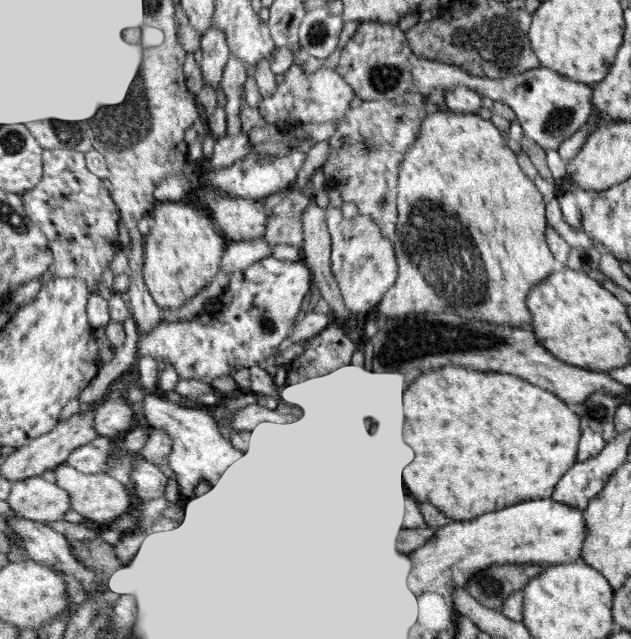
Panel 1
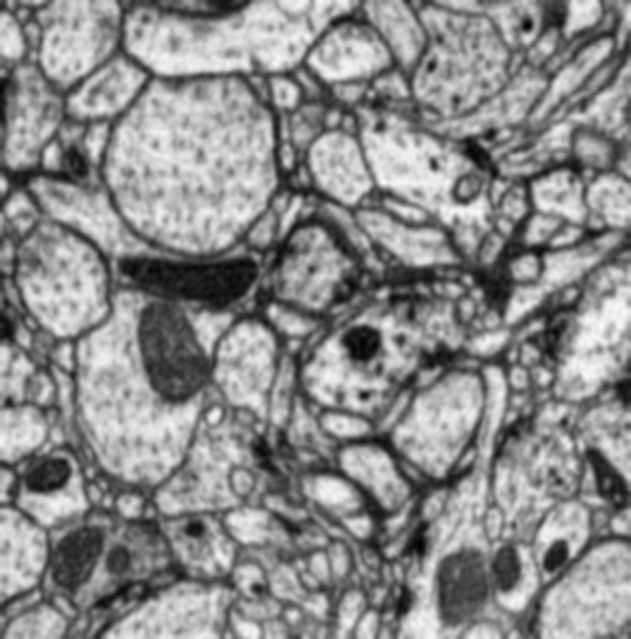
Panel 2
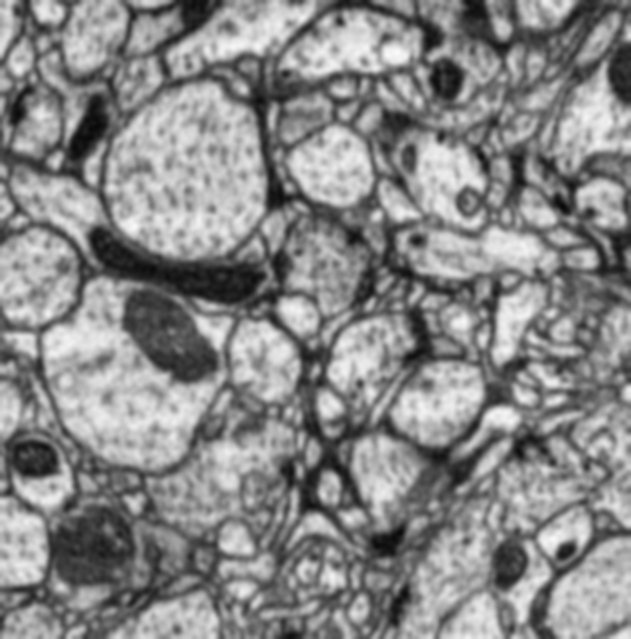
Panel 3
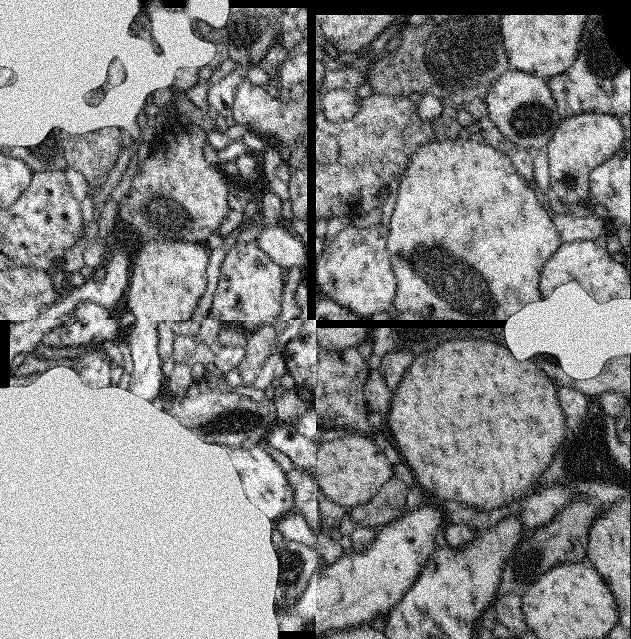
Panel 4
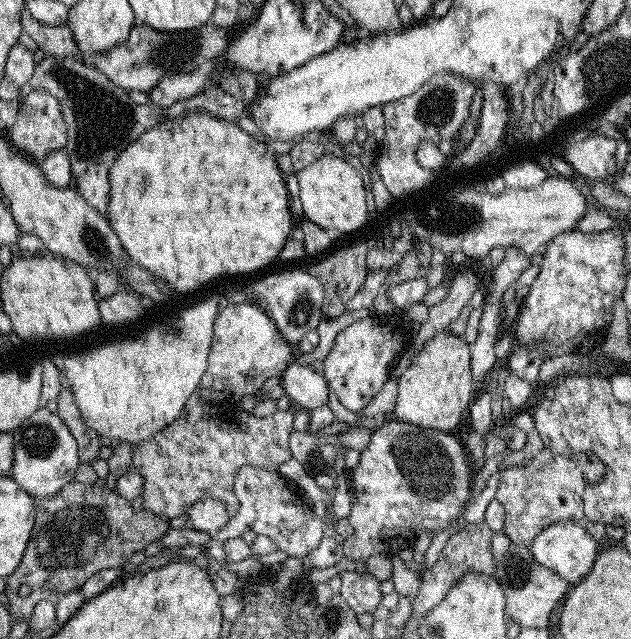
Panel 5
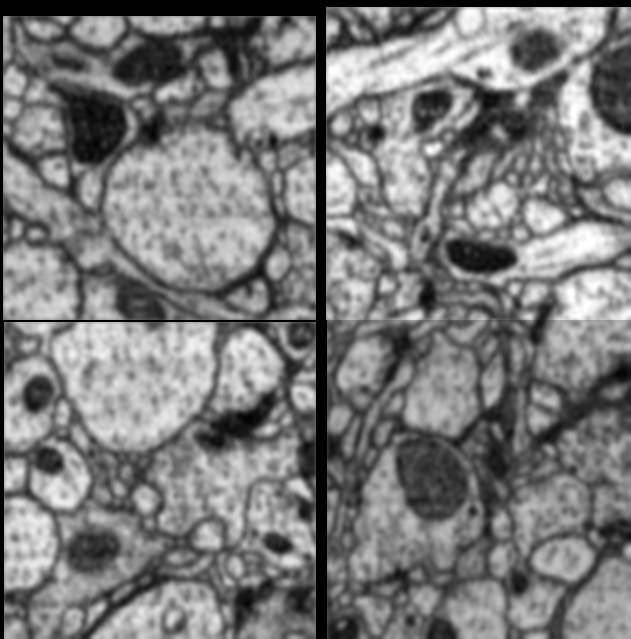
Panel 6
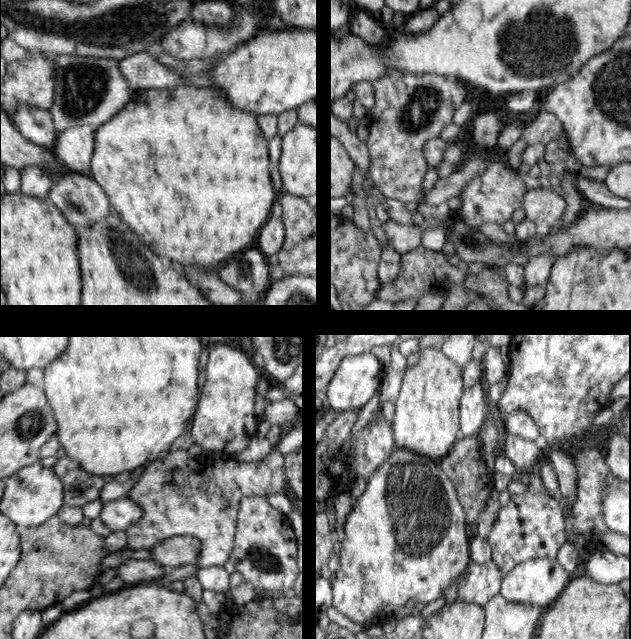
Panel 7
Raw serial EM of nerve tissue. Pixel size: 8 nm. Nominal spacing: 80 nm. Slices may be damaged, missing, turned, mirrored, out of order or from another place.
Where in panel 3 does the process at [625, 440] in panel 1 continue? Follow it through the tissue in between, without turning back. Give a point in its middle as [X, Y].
[135, 83]

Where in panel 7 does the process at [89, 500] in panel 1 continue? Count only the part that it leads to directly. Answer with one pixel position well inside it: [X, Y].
[545, 208]

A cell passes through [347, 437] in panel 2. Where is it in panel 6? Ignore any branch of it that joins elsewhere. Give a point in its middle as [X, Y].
[305, 398]

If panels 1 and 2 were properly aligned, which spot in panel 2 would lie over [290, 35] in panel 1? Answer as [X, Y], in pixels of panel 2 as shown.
[288, 601]

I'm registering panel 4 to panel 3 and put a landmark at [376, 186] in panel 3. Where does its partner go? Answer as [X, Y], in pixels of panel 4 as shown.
[313, 454]

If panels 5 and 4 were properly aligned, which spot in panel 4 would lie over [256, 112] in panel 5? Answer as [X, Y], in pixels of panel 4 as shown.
[449, 519]

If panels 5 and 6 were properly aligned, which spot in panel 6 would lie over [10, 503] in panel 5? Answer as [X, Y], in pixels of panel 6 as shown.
[29, 520]

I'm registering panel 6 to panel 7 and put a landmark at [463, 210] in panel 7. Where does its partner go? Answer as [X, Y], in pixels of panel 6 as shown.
[461, 225]

